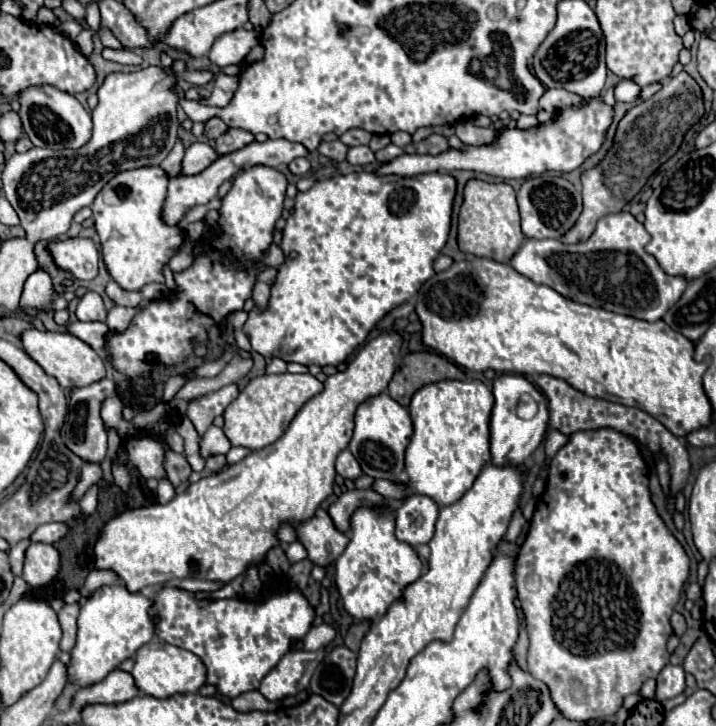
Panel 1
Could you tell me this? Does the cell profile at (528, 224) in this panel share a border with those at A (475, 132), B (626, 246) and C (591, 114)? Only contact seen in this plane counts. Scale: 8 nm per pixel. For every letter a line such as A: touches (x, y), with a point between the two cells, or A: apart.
A: apart
B: touches (542, 238)
C: touches (535, 175)

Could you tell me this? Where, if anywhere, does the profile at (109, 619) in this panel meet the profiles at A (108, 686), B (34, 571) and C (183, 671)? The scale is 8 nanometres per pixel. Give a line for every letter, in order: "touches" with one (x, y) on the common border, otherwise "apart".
A: touches (99, 680)
B: apart
C: touches (142, 646)

